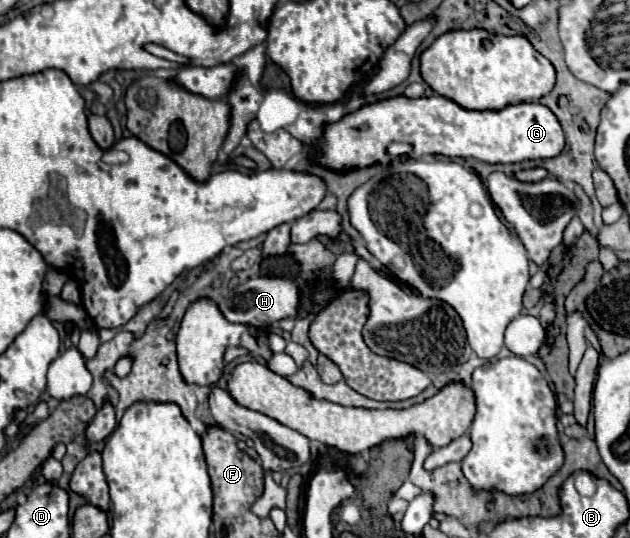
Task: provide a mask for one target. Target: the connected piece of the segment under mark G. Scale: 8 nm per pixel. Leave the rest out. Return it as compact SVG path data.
M397 96L367 104L339 122L327 124L317 160L337 172L375 162L389 164L387 146L391 142L409 144L413 150L407 158L441 154L449 158L475 158L489 164L513 164L559 156L565 148L565 134L555 114L539 102L513 104L503 110L467 110L445 96L417 100Z

